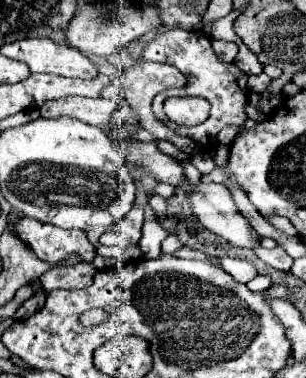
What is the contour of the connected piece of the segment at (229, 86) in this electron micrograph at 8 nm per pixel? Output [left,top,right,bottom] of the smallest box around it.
[109,28,249,146]

